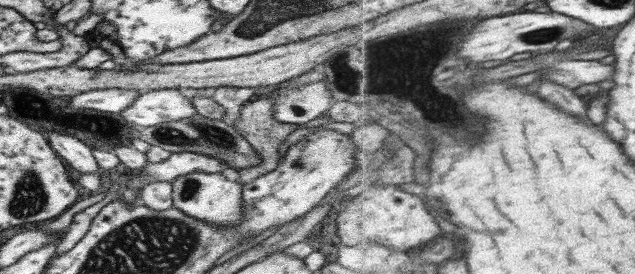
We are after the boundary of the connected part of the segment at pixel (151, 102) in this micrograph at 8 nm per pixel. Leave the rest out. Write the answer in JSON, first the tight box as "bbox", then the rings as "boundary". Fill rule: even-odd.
{"bbox":[119,89,196,129],"boundary":[[[176,89],[148,91],[138,95],[119,115],[128,124],[141,129],[193,116],[196,110],[190,100],[180,96]]]}

